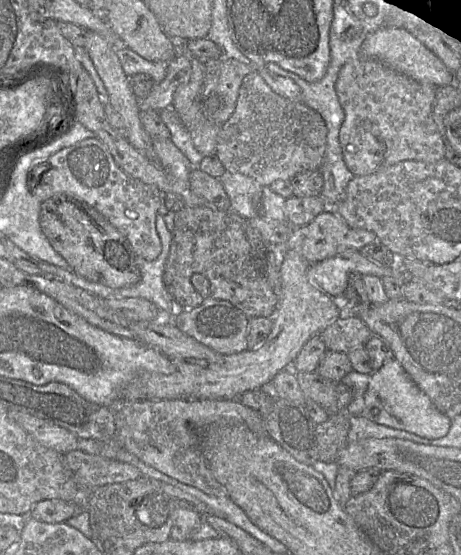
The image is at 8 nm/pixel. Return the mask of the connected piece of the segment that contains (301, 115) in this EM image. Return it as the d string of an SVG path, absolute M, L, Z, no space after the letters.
M259 71L245 76L241 84L237 105L232 116L220 127L215 155L227 172L240 173L270 186L277 180L291 180L300 172L319 169L326 150L327 126L323 117L303 102L296 102L277 93Z

